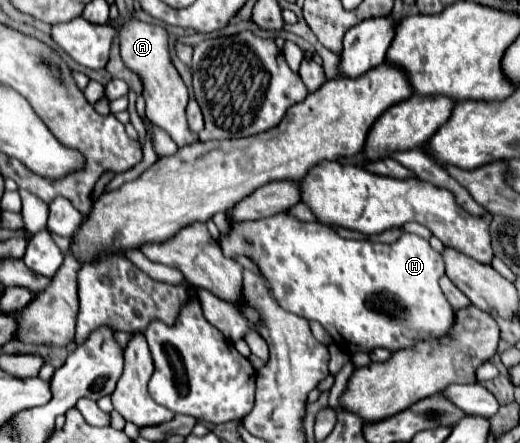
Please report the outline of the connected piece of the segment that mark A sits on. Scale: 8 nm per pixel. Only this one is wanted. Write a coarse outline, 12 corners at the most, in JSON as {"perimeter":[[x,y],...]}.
{"perimeter":[[131,18],[119,28],[125,66],[141,78],[147,118],[177,146],[187,126],[185,82],[167,30]]}

